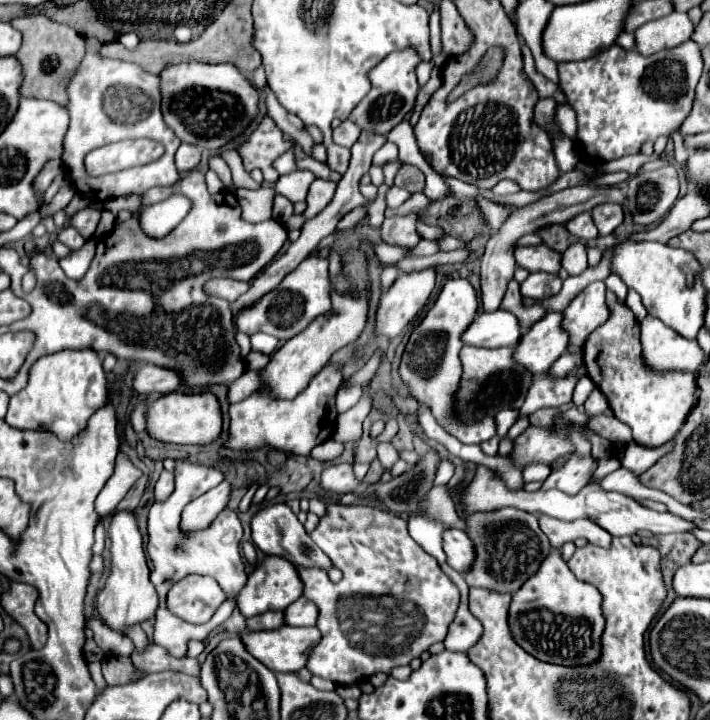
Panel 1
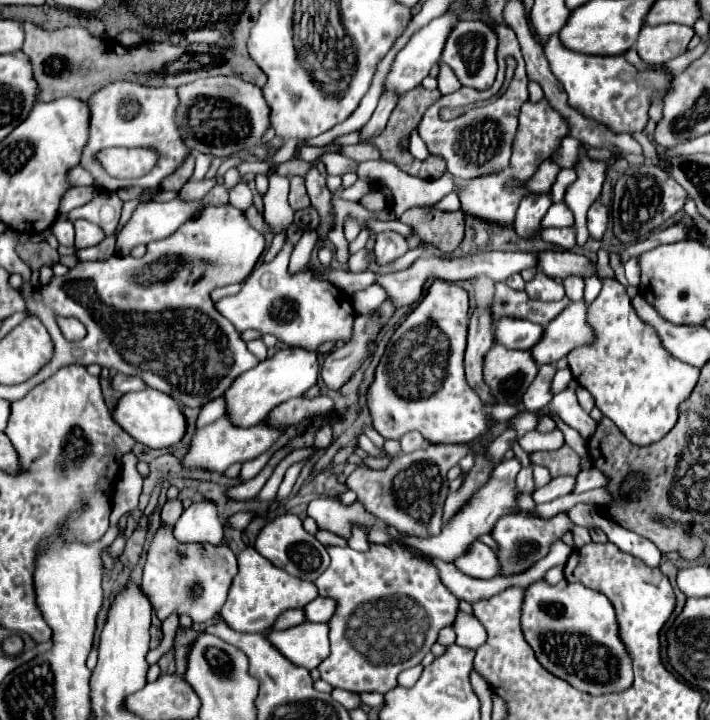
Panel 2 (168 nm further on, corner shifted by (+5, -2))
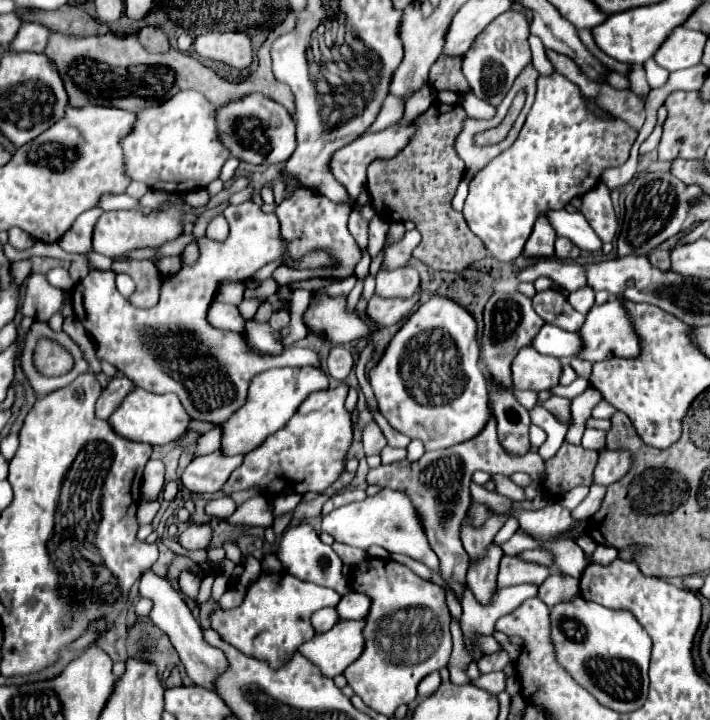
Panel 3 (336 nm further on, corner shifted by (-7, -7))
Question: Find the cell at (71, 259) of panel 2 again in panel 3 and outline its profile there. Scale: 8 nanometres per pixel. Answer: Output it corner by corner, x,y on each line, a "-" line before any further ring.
118,256
114,258
114,272
126,272
136,282
136,290
128,302
140,308
152,308
158,302
160,276
150,260
144,260
142,264
138,260
130,260
128,256

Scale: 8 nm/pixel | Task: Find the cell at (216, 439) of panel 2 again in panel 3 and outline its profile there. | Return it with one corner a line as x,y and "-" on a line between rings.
222,450
216,454
194,458
182,472
182,482
190,492
218,492
230,478
230,474
242,464
244,456
224,456

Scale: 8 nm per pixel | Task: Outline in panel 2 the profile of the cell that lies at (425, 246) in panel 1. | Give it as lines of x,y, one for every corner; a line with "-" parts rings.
363,248
354,255
350,256
348,261
349,270
353,273
365,271
371,261
375,261
374,253
367,253
365,248

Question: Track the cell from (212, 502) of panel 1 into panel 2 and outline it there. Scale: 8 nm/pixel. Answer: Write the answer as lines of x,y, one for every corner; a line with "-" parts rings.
210,501
194,503
188,507
174,527
174,537
180,543
212,543
220,545
224,537
216,505

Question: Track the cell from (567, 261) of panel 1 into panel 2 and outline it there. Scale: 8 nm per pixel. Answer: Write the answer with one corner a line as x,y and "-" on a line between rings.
568,277
568,279
564,279
564,289
566,289
566,297
572,303
580,301
584,297
584,279
580,279
580,277

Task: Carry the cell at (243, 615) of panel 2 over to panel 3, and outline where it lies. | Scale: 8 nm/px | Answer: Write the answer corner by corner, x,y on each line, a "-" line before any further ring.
260,572
260,578
248,586
244,602
234,610
218,610
212,614
212,628
240,652
282,666
300,644
314,636
310,616
314,610
338,604
340,594
314,582
298,580
286,572

